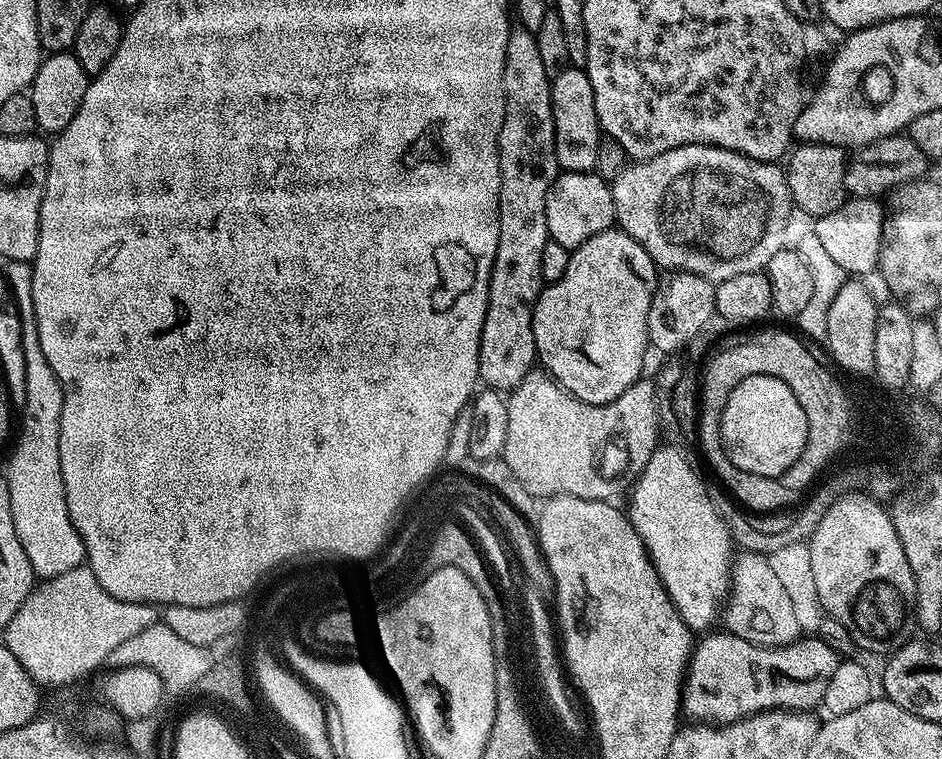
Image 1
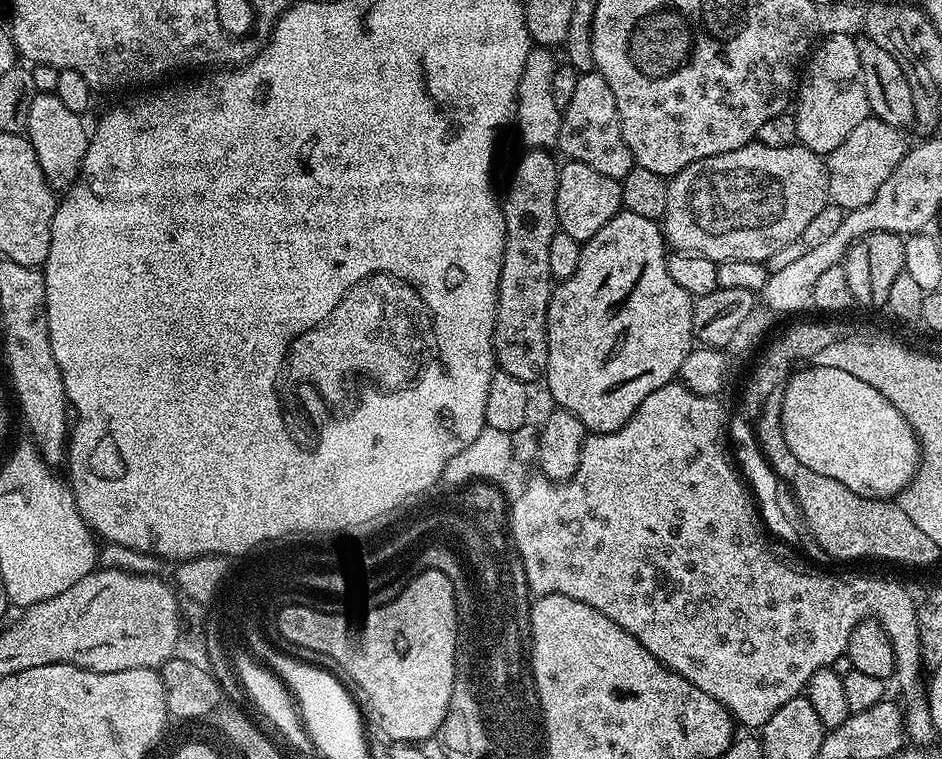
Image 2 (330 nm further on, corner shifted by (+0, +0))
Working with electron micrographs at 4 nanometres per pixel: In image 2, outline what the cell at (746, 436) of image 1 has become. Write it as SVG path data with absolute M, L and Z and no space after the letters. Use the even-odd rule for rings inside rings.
M823 363L817 368L808 367L810 366L793 371L782 388L780 425L782 426L782 434L786 438L789 457L802 462L802 466L810 466L810 470L814 470L818 474L826 474L826 478L834 478L834 482L842 482L842 486L846 486L846 490L854 490L854 494L862 494L871 500L888 500L899 497L904 487L915 478L916 469L920 466L920 442L912 433L912 427L904 420L904 415L881 392L874 390L874 386L862 382L862 378L854 378L854 374L846 374L846 370L831 368Z

